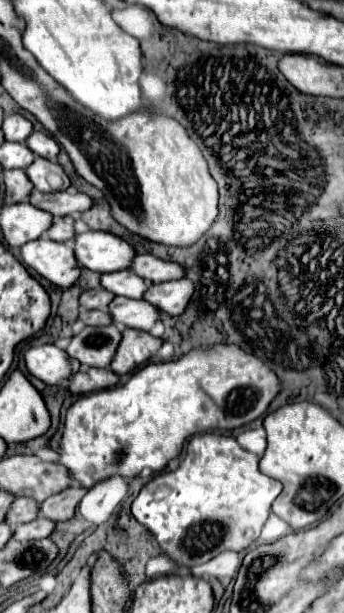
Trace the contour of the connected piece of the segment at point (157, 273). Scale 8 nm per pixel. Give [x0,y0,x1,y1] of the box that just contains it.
[130,253,182,283]

